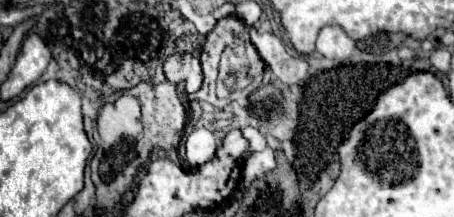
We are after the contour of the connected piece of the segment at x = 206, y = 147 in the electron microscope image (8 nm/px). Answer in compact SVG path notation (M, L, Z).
M194 128L186 140L186 160L192 168L208 162L216 152L216 138L206 128Z

